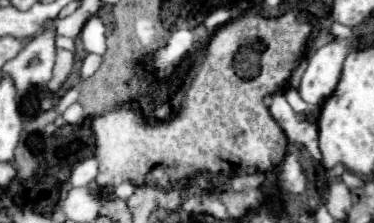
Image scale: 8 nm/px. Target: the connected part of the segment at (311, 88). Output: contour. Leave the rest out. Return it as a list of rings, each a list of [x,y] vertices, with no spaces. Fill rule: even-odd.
[[[356,39],[332,41],[320,47],[308,61],[308,67],[302,75],[298,93],[310,107],[320,107],[334,93],[338,77],[342,73],[342,61],[356,47]]]

